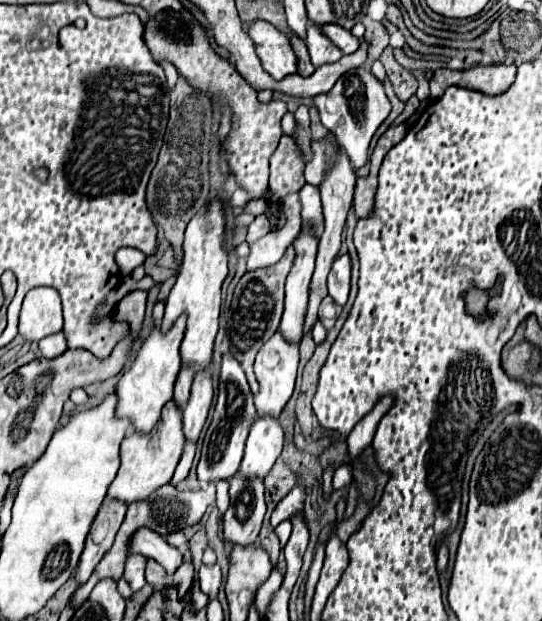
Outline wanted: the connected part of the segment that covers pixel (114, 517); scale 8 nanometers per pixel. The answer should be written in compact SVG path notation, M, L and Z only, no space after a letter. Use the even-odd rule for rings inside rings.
M105 500L103 506L97 512L97 518L91 526L91 532L85 542L85 550L79 560L79 568L75 572L75 580L85 584L93 572L93 568L99 564L103 554L111 548L115 534L119 532L119 526L123 524L123 516L127 512L127 504L119 500Z

